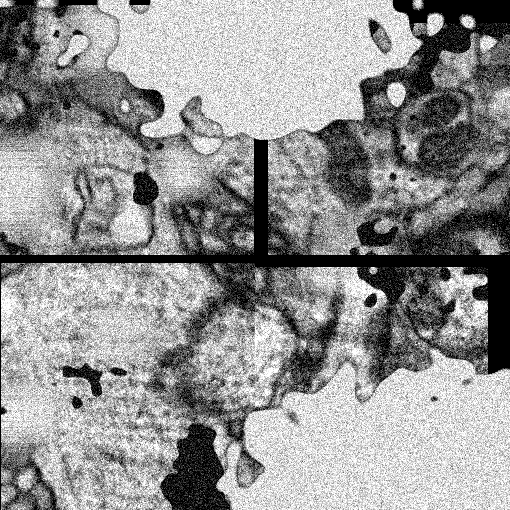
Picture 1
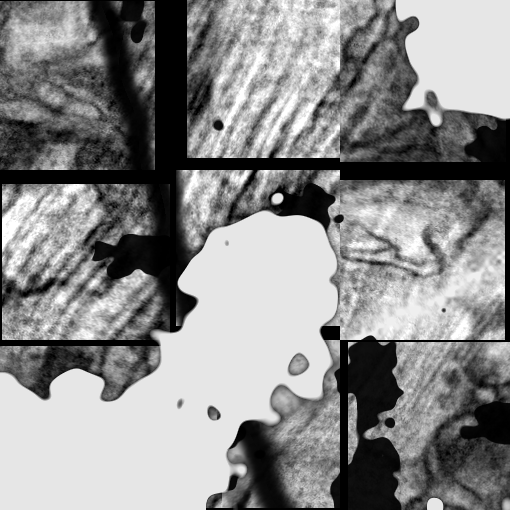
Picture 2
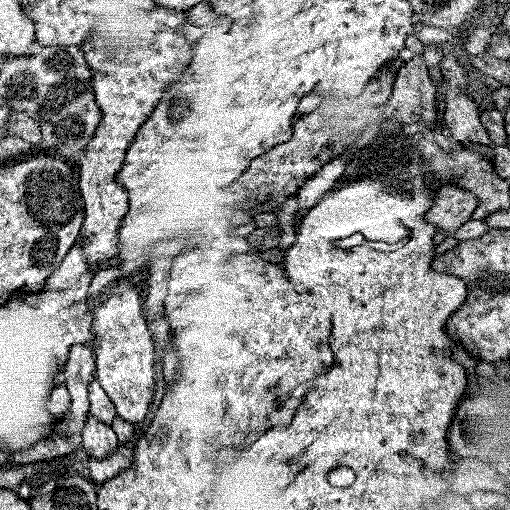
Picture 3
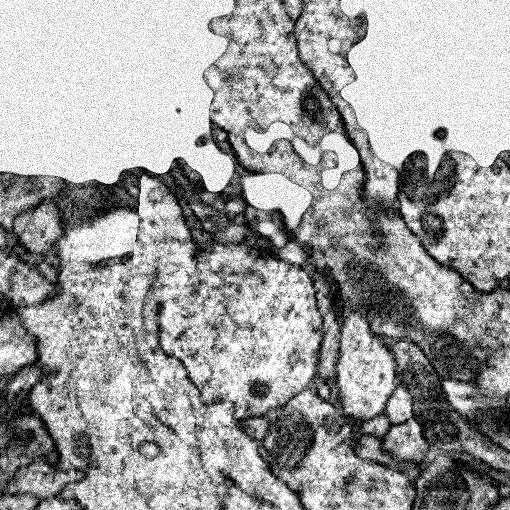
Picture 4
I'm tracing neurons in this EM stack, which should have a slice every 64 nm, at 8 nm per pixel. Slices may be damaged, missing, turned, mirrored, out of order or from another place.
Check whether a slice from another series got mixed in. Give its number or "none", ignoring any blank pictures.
none

